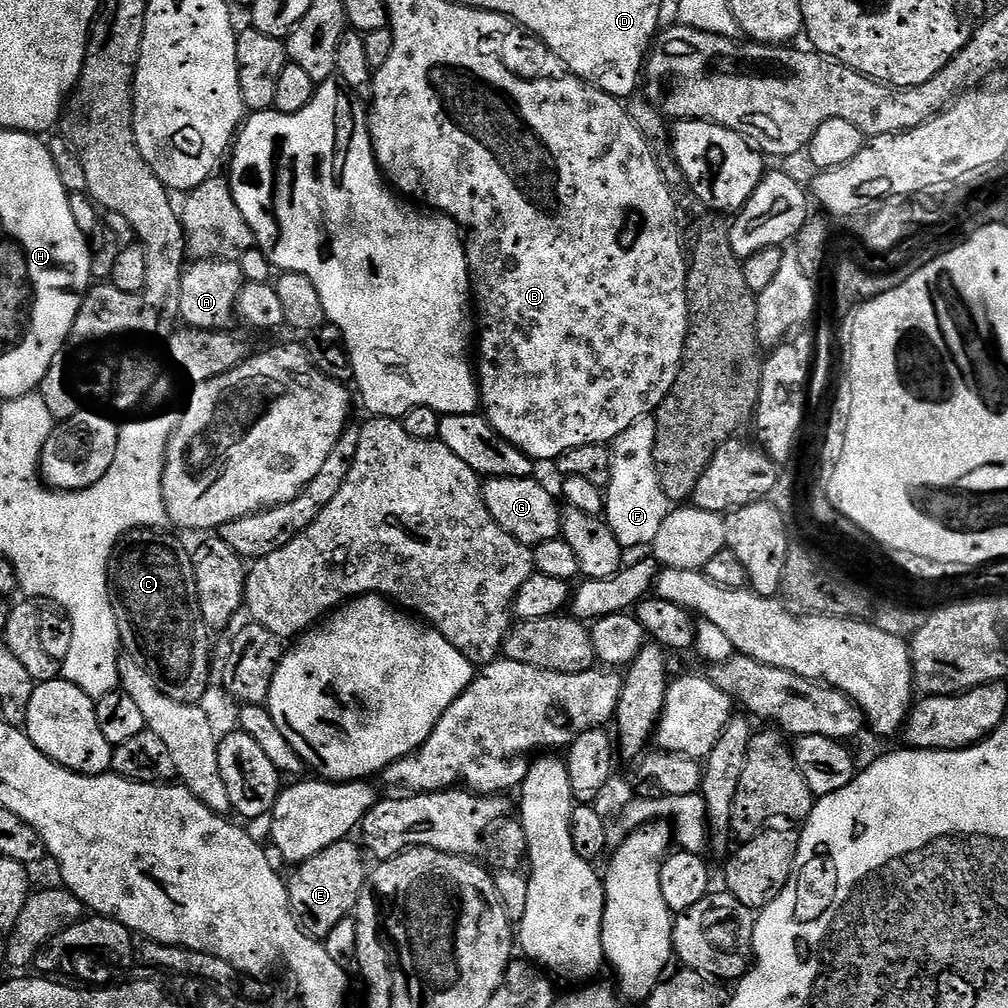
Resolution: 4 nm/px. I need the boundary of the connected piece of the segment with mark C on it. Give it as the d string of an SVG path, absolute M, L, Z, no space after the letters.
M137 530L127 532L122 537L120 543L116 545L116 549L112 551L111 558L108 560L108 598L112 602L114 618L118 622L123 651L131 655L139 666L145 668L146 674L153 679L153 685L162 694L174 699L175 702L199 705L203 701L203 696L208 692L208 635L210 635L210 629L204 623L200 607L198 606L196 579L194 578L194 566L192 565L191 555L187 551L184 553L174 541L167 540L166 537L160 535L164 534L156 530Z

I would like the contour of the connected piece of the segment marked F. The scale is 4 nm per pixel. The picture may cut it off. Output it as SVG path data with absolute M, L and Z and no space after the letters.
M643 416L610 445L612 479L606 485L606 519L625 550L651 545L670 511L670 501L656 469L655 442L656 421L652 416Z

